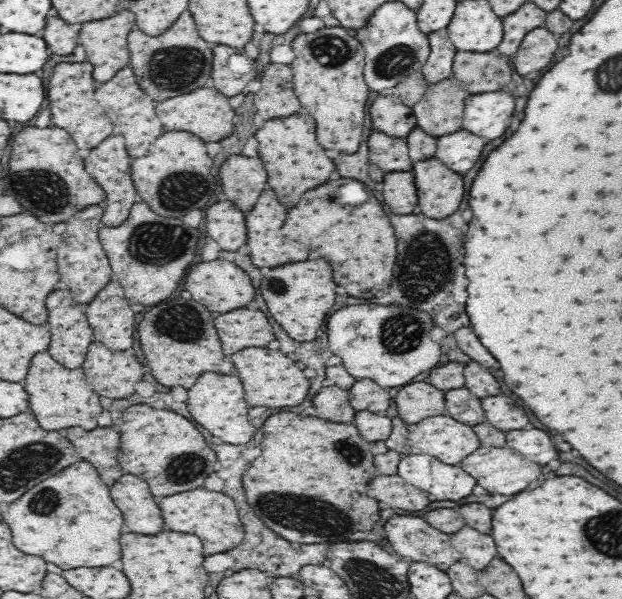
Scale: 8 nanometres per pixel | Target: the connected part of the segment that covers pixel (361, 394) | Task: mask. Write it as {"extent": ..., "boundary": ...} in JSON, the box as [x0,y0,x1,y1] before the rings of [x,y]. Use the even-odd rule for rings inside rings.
{"extent":[347,378,391,414],"boundary":[[[367,378],[356,380],[347,391],[350,405],[355,411],[368,410],[382,414],[391,404],[391,396],[387,389],[381,388],[373,380],[367,380]]]}

